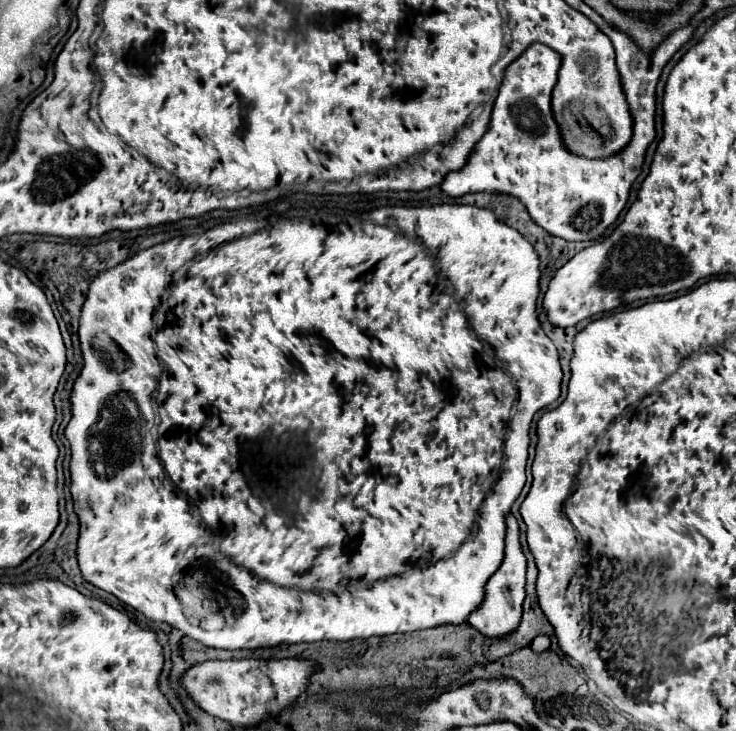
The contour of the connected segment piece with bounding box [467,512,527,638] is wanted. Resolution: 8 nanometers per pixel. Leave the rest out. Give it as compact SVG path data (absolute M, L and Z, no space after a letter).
M511 512L507 514L505 520L507 520L505 558L503 558L501 566L497 568L497 572L493 574L493 578L489 578L489 582L485 584L485 598L483 598L481 606L477 610L473 610L473 614L467 620L473 628L477 628L485 636L493 636L493 638L505 636L505 634L509 634L517 628L517 624L521 620L521 606L523 606L523 600L525 600L527 558L525 558L521 542L519 542L519 524L517 524L517 520Z

